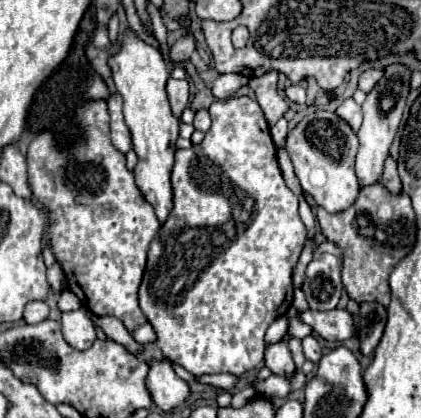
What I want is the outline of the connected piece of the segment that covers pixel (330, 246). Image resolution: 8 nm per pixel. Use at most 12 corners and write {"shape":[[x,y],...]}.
{"shape":[[317,244],[303,282],[309,308],[333,310],[343,290],[341,248]]}

